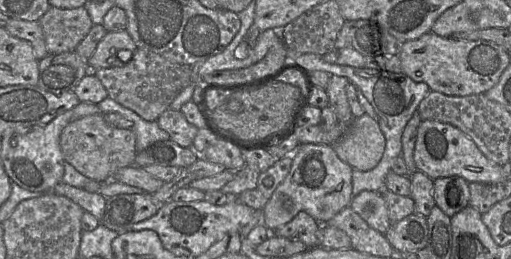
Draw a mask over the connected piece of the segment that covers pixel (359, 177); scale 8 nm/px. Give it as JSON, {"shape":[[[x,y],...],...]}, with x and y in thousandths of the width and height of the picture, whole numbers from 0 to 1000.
{"shape":[[[665,251],[683,266],[683,274],[634,274],[646,290],[675,297],[693,324],[701,355],[722,394],[736,440],[736,467],[753,537],[751,595],[740,637],[722,660],[689,660],[689,761],[708,737],[750,737],[753,687],[765,660],[765,633],[771,610],[785,602],[787,583],[787,514],[804,459],[818,429],[822,394],[840,363],[843,344],[834,320],[814,317],[798,297],[791,278],[761,278],[751,270],[693,263]]]}

